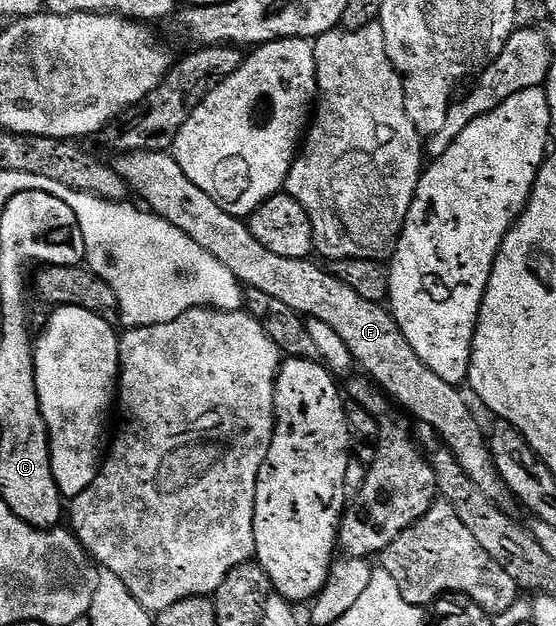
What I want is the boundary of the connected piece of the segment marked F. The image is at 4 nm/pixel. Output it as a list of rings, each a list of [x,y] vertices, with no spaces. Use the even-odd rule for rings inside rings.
[[[128,151],[120,154],[116,159],[119,160],[114,160],[114,169],[127,182],[128,188],[134,194],[136,191],[148,203],[144,204],[159,218],[169,221],[169,225],[181,229],[181,233],[185,233],[193,241],[197,241],[197,245],[201,245],[201,249],[205,249],[205,253],[217,257],[217,261],[221,261],[221,265],[225,265],[225,269],[229,269],[229,273],[233,273],[233,277],[237,277],[244,288],[269,293],[269,297],[274,297],[276,301],[282,301],[284,305],[289,305],[289,309],[293,309],[298,315],[307,319],[325,321],[325,325],[330,325],[337,332],[337,337],[341,337],[341,341],[345,341],[345,345],[349,345],[349,353],[353,353],[356,364],[360,368],[363,366],[368,371],[364,372],[388,396],[394,399],[395,395],[394,402],[396,404],[399,402],[405,410],[412,411],[420,419],[418,422],[422,426],[430,427],[436,436],[440,435],[443,438],[440,439],[442,446],[450,449],[453,457],[457,457],[461,469],[465,469],[465,473],[471,478],[473,485],[477,485],[477,489],[481,489],[481,493],[485,493],[490,499],[502,500],[502,495],[505,495],[503,480],[500,479],[495,462],[491,459],[491,449],[485,438],[485,431],[483,435],[483,427],[475,420],[470,405],[463,400],[462,390],[449,385],[449,381],[441,381],[441,377],[437,377],[437,373],[433,373],[433,369],[429,369],[429,365],[425,365],[425,361],[421,361],[421,357],[417,357],[417,353],[413,353],[413,345],[409,345],[409,341],[405,341],[405,333],[401,333],[395,316],[384,304],[365,301],[365,297],[361,297],[355,290],[349,289],[349,285],[345,285],[345,281],[341,281],[336,275],[331,274],[330,270],[323,268],[322,271],[311,259],[281,257],[278,253],[265,249],[265,245],[261,245],[261,241],[257,241],[257,237],[253,237],[250,226],[240,216],[225,213],[225,209],[221,209],[221,205],[217,205],[217,201],[213,201],[213,197],[209,197],[209,193],[197,189],[197,185],[193,185],[193,181],[189,181],[189,177],[185,177],[185,169],[181,169],[181,165],[177,165],[174,154],[165,151]]]

